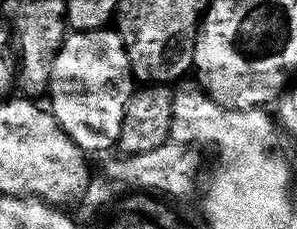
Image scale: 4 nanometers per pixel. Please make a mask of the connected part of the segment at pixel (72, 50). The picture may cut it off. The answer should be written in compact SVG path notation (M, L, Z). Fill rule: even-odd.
M115 29L94 31L72 31L65 34L64 44L52 62L47 94L52 95L50 110L58 125L86 153L108 151L120 141L120 126L126 113L126 101L134 90L132 70L128 64L128 54L120 32Z

